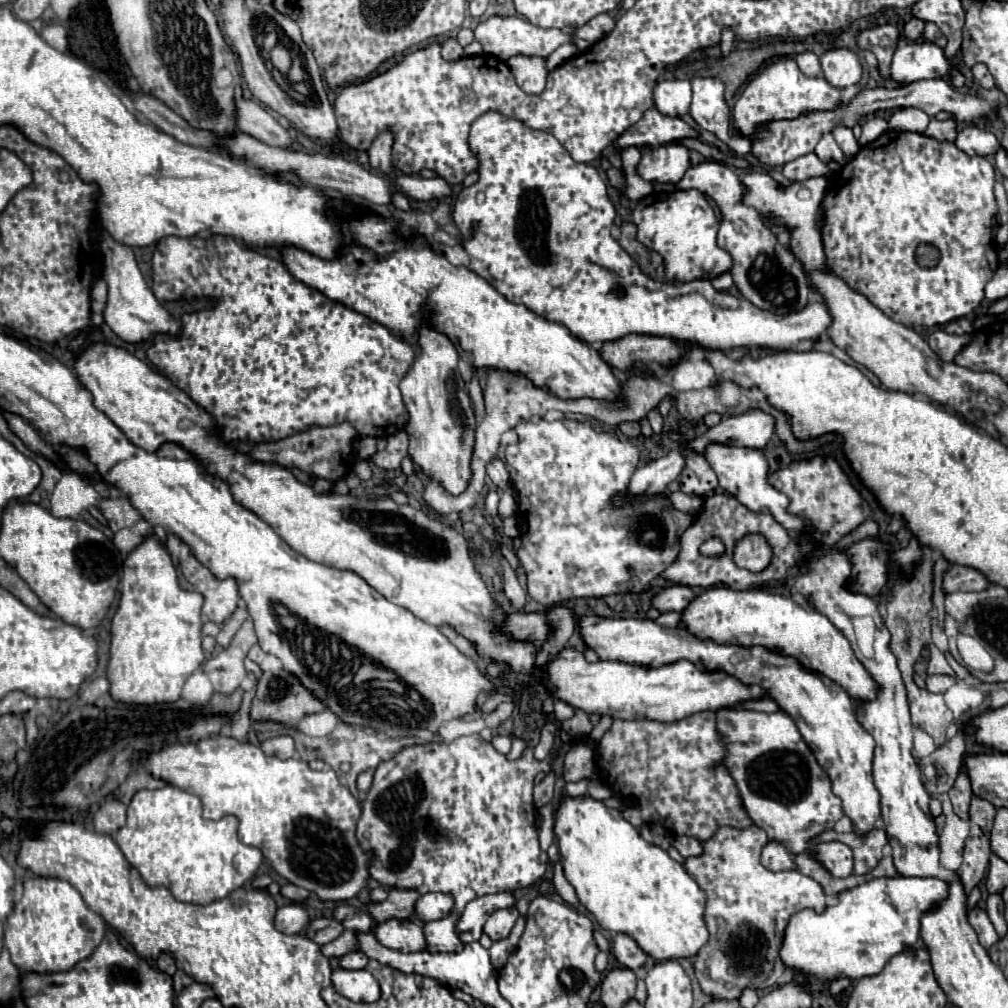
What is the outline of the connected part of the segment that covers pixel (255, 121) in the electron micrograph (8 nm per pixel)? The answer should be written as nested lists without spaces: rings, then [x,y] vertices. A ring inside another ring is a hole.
[[[248,99],[236,101],[236,127],[272,147],[290,147],[292,143],[288,131],[262,105]]]

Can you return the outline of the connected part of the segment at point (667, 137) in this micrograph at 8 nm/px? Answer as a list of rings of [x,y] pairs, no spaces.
[[[654,107],[648,109],[640,123],[636,123],[634,127],[630,127],[630,131],[626,131],[626,135],[620,135],[616,139],[616,143],[620,147],[660,147],[664,143],[682,139],[682,137],[694,137],[694,129],[690,129],[682,119],[674,119],[674,117],[666,117],[660,111],[656,111]]]

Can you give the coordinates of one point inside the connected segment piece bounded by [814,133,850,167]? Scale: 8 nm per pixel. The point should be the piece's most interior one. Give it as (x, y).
(827, 149)

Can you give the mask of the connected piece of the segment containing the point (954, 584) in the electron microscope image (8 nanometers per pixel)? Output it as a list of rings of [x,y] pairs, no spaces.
[[[950,565],[942,579],[942,591],[954,593],[954,591],[984,591],[990,587],[990,581],[976,569],[964,567],[964,565]]]

